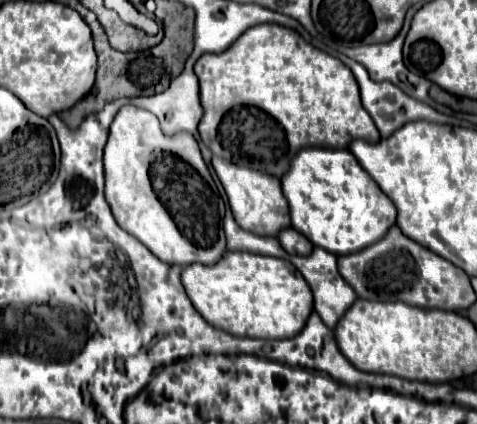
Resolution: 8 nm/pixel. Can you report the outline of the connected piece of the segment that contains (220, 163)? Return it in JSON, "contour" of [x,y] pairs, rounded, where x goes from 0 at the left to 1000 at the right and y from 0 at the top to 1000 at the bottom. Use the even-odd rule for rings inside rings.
{"contour":[[[453,368],[444,373],[444,392],[474,448],[482,495],[503,538],[516,538],[520,547],[532,547],[541,557],[574,557],[579,561],[579,552],[591,547],[591,538],[608,533],[604,481],[600,481],[600,467],[591,462],[591,439],[587,439],[583,420],[541,406],[541,401],[532,406],[528,396],[507,396],[499,387],[482,387]]]}

